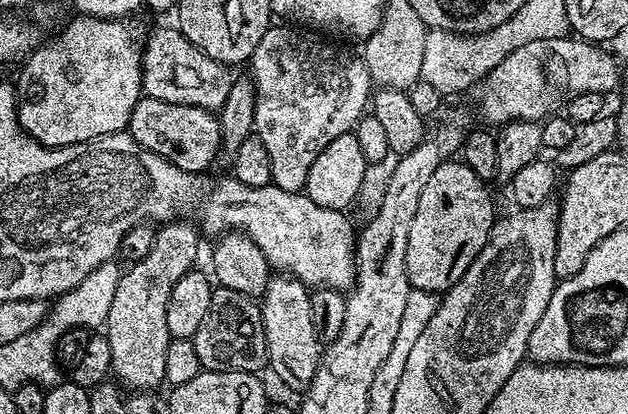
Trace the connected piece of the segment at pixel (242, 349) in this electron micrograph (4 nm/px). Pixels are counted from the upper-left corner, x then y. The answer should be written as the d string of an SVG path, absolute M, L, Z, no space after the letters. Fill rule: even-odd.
M216 285L212 289L209 312L205 316L205 320L201 320L201 326L197 330L193 341L197 348L197 360L201 360L201 364L205 370L259 374L262 371L262 366L264 369L268 365L267 341L265 340L263 311L260 303L256 299L245 296L241 292L233 292L233 288Z

